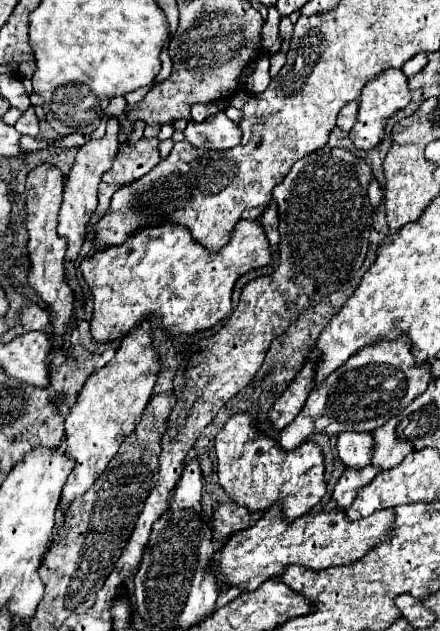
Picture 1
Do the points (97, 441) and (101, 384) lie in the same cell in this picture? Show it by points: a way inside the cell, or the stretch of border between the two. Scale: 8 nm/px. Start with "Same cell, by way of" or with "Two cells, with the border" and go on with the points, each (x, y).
Same cell, by way of (99, 413)

